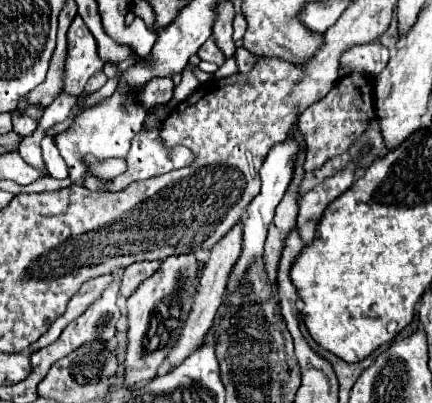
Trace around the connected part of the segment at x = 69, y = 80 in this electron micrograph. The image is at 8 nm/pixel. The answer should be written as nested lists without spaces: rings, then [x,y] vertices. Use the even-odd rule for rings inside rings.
[[[80,16],[74,18],[68,30],[68,58],[64,72],[64,90],[70,94],[82,94],[88,78],[104,68],[96,52],[96,40]]]

